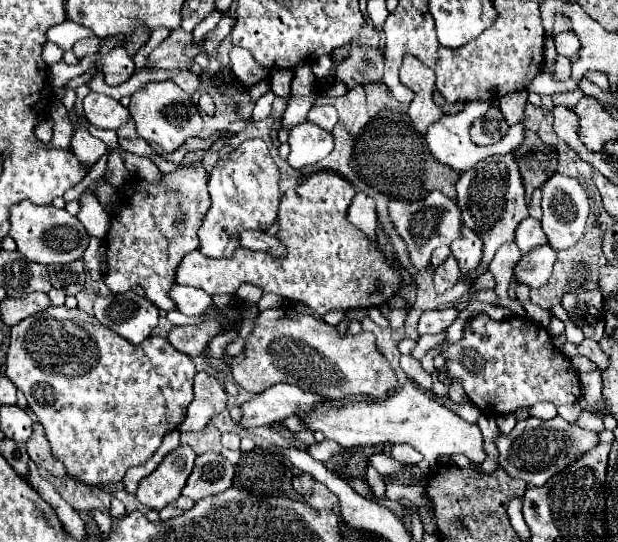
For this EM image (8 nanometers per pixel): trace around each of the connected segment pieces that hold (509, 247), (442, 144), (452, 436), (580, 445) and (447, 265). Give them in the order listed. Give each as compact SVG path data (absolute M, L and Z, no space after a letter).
M507 242L505 246L501 246L493 258L493 262L489 264L489 270L493 276L495 276L495 288L493 292L497 294L497 306L501 308L507 308L513 316L519 316L519 318L525 318L525 310L521 306L521 302L513 302L509 296L507 296L507 290L509 290L509 284L511 284L511 276L513 276L513 266L515 262L521 258L521 250L517 250L517 244L515 242Z
M469 102L469 104L465 104L463 112L453 114L453 116L443 116L439 122L429 126L427 144L429 144L429 150L437 158L439 164L445 164L445 166L457 170L459 174L463 174L465 170L469 170L471 166L481 162L483 158L493 154L493 148L481 148L469 138L469 126L473 124L475 118L483 116L487 112L487 108L489 108L489 102Z
M409 380L401 390L397 390L391 398L385 400L377 400L373 404L347 404L343 408L333 408L331 402L319 404L311 414L301 414L301 418L307 422L309 430L321 430L325 434L327 440L335 440L337 444L345 446L345 448L361 448L361 446L377 446L377 444L385 444L385 442L393 442L393 444L411 444L415 450L419 450L423 454L423 462L419 464L421 470L427 474L427 470L435 468L437 458L439 456L453 456L453 454L463 454L469 460L481 464L487 458L485 452L485 440L483 434L479 430L477 424L469 424L465 420L461 420L457 414L453 414L451 410L447 410L445 406L439 406L435 400L427 398L423 392L419 392L419 388L415 386L413 380Z
M555 416L553 420L525 418L517 422L509 434L499 434L493 442L499 450L497 462L501 470L505 470L511 478L527 482L529 486L543 486L553 474L565 470L573 458L581 458L581 454L587 454L593 446L599 446L599 434L579 428L561 416Z
M453 254L435 270L435 290L437 292L445 292L451 286L455 286L455 282L461 278L457 260L453 258Z

